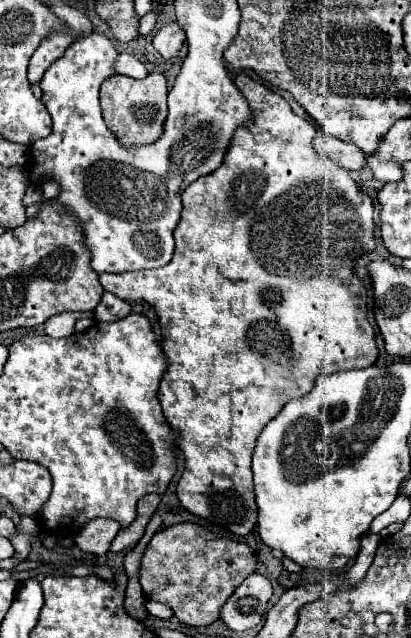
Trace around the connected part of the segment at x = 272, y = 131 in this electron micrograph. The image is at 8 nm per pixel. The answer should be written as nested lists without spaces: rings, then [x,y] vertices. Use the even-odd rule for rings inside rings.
[[[238,75],[234,81],[240,89],[240,93],[248,99],[254,117],[250,123],[246,123],[238,133],[234,135],[234,141],[230,143],[230,149],[224,157],[224,163],[210,175],[204,175],[190,183],[186,191],[182,193],[182,215],[180,223],[174,231],[174,257],[168,265],[160,269],[148,269],[148,271],[132,271],[132,273],[122,273],[122,275],[110,275],[102,273],[100,283],[106,291],[114,293],[120,299],[136,299],[142,297],[148,305],[154,307],[158,321],[160,321],[160,331],[162,331],[162,349],[168,361],[166,373],[162,375],[160,381],[160,391],[158,399],[162,405],[162,413],[172,429],[178,431],[178,449],[184,455],[184,473],[176,485],[176,495],[180,505],[190,511],[192,515],[198,515],[206,521],[212,521],[216,525],[226,527],[230,533],[236,533],[238,537],[246,537],[254,531],[256,527],[256,503],[254,503],[254,491],[252,491],[252,469],[250,469],[250,459],[254,451],[254,443],[272,417],[276,417],[282,407],[290,399],[298,399],[306,395],[312,387],[314,381],[320,375],[330,375],[334,371],[344,371],[344,369],[362,369],[370,367],[378,359],[378,347],[374,341],[374,329],[366,319],[366,289],[364,285],[354,277],[354,263],[356,257],[362,253],[374,251],[374,205],[372,199],[358,189],[358,183],[350,177],[350,173],[332,161],[326,161],[324,157],[318,157],[312,147],[312,139],[316,135],[314,127],[298,117],[288,101],[278,95],[278,91],[254,81],[248,75]]]

